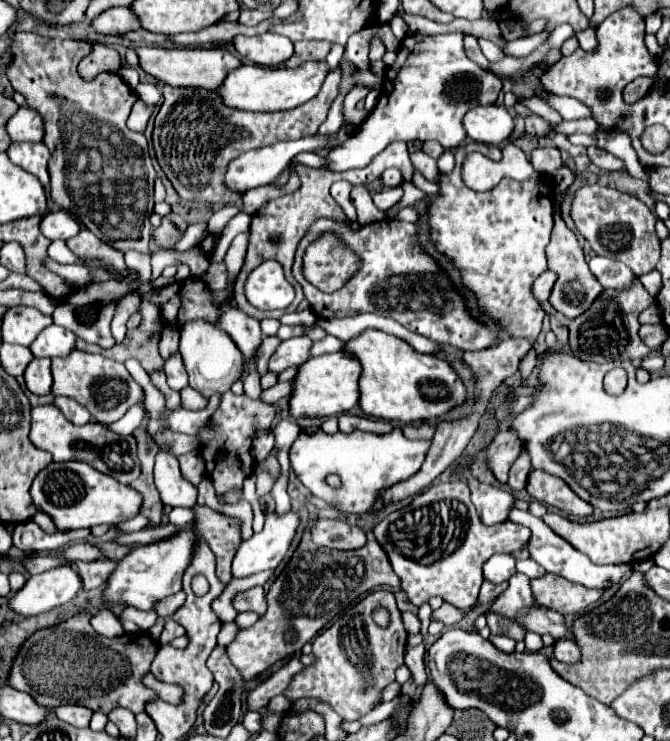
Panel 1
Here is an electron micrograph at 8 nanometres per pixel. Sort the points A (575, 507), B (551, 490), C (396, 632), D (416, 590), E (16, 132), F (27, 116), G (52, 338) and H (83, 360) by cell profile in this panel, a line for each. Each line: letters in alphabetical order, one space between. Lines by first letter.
A B
C
D
E F
G
H

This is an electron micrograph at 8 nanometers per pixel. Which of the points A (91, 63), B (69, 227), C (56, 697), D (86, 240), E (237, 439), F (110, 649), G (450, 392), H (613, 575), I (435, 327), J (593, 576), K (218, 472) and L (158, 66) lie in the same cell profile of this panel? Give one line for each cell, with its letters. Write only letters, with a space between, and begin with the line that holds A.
A
B
C F
D
E K
G
H J
I
L

